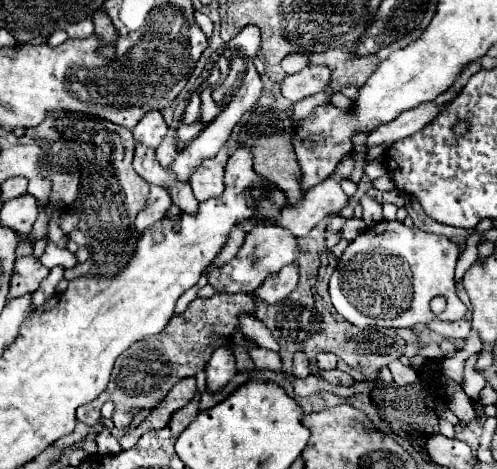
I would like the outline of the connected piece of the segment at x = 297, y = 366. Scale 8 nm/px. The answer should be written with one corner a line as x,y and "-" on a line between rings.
296,352
294,354
294,368
292,368
292,372
298,378
306,378
310,374
310,360
308,360
306,352

